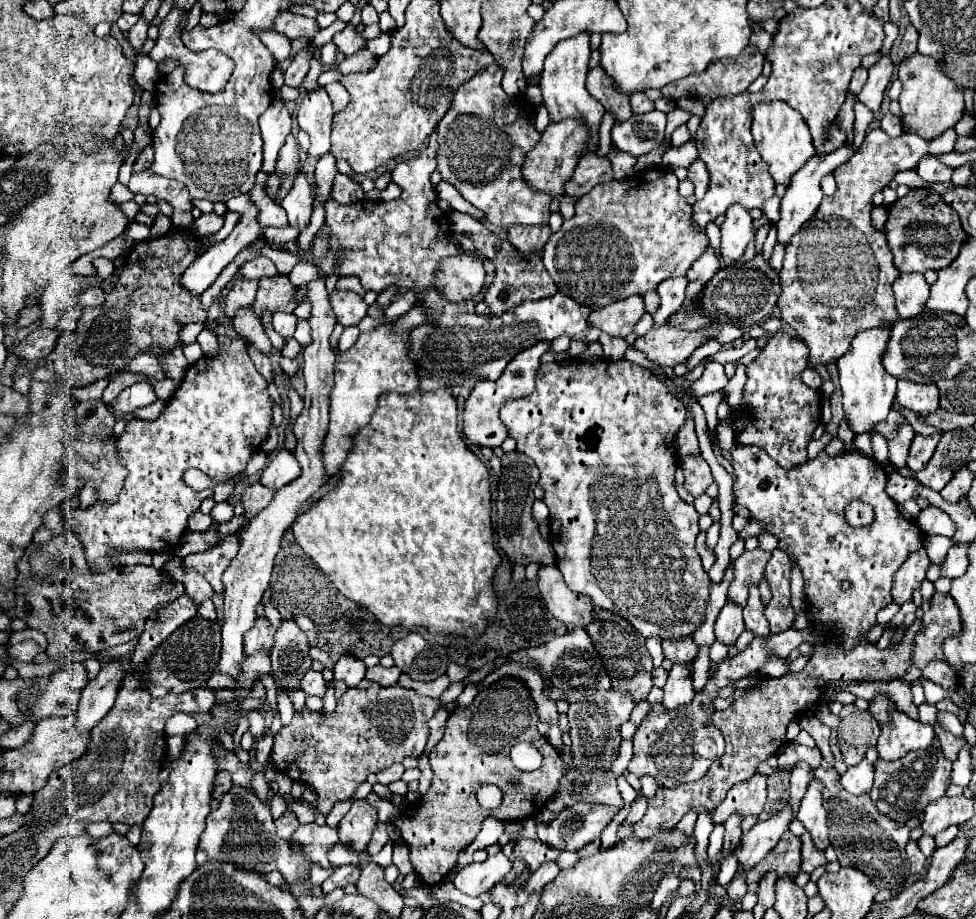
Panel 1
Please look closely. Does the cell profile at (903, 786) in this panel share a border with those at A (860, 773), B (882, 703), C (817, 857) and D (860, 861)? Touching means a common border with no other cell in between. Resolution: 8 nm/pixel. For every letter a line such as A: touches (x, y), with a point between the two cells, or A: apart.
A: touches (873, 779)
B: apart
C: apart
D: touches (888, 816)

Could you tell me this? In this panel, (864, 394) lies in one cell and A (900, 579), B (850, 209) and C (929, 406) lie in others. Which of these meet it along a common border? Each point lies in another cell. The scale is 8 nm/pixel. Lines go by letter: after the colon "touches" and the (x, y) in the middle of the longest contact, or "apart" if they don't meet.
A: apart
B: touches (857, 334)
C: touches (896, 389)

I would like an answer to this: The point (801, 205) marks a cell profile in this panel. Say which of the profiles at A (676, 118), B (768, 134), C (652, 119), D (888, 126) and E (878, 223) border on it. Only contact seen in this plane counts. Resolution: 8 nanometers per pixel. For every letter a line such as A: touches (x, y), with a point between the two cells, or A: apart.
A: apart
B: touches (799, 169)
C: apart
D: apart
E: apart

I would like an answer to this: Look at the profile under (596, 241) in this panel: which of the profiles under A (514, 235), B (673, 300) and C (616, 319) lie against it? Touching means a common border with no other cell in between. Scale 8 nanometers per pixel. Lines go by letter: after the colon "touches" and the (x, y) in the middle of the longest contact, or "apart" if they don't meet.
A: touches (545, 243)
B: touches (668, 278)
C: touches (617, 300)

